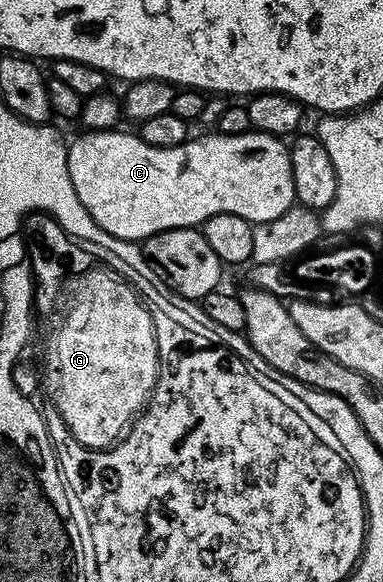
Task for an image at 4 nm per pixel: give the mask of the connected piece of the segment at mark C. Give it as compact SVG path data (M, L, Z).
M109 130L106 132L85 131L83 133L84 136L78 137L73 144L69 143L67 145L70 182L74 182L74 194L78 194L78 202L82 202L82 206L86 206L90 218L94 218L94 222L98 226L102 226L102 230L106 230L106 234L114 234L114 238L143 242L148 236L158 234L162 230L170 230L171 228L194 228L203 225L204 221L210 219L214 214L222 214L223 212L226 214L238 214L242 218L252 221L253 225L255 225L270 222L272 219L286 214L288 208L296 204L294 178L292 177L292 154L289 145L279 136L271 136L265 132L249 130L242 134L234 134L233 136L211 134L212 136L200 136L197 140L195 140L195 138L189 138L185 140L183 144L179 144L173 148L159 148L158 146L150 146L147 144L135 131L120 131L121 130Z

